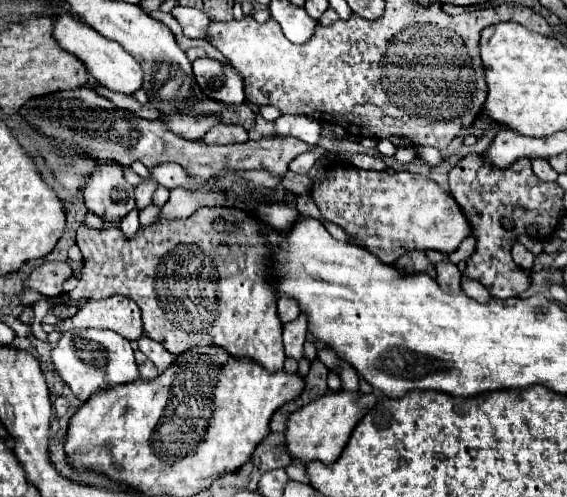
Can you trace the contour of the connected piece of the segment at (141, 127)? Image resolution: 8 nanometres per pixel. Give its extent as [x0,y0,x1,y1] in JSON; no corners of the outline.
[20,92,308,182]

